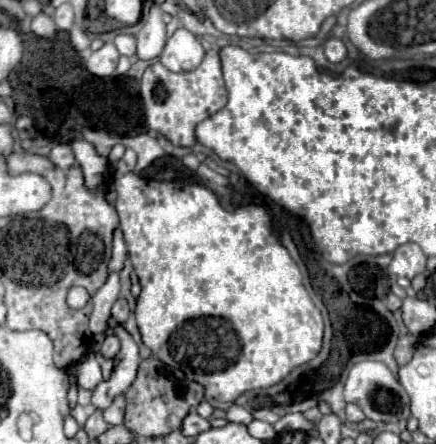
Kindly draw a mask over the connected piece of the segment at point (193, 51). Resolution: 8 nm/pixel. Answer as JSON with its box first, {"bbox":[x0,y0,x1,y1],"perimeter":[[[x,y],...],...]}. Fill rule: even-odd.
{"bbox":[159,29,205,73],"perimeter":[[[177,29],[169,37],[159,61],[167,69],[171,69],[175,73],[181,73],[181,71],[195,69],[201,63],[203,55],[205,55],[205,49],[201,47],[199,39],[187,29]]]}

